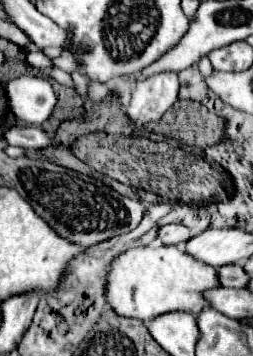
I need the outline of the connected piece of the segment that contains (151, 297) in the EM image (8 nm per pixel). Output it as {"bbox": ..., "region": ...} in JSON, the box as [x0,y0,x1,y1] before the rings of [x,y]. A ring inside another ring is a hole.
{"bbox":[106,245,218,321],"region":[[[176,245],[130,247],[112,259],[106,271],[106,303],[122,317],[150,321],[168,311],[192,311],[198,315],[204,307],[202,291],[218,287],[218,271],[198,263]]]}

